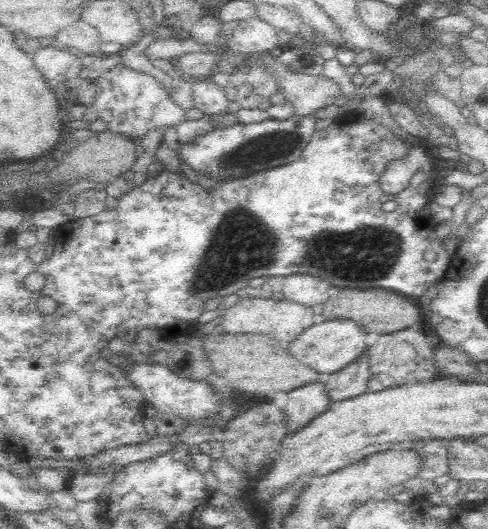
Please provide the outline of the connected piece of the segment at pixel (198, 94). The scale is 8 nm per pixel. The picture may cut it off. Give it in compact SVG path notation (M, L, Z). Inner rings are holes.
M209 77L201 78L193 83L193 108L197 108L205 116L222 116L228 110L229 101L226 99L223 86L219 86Z

